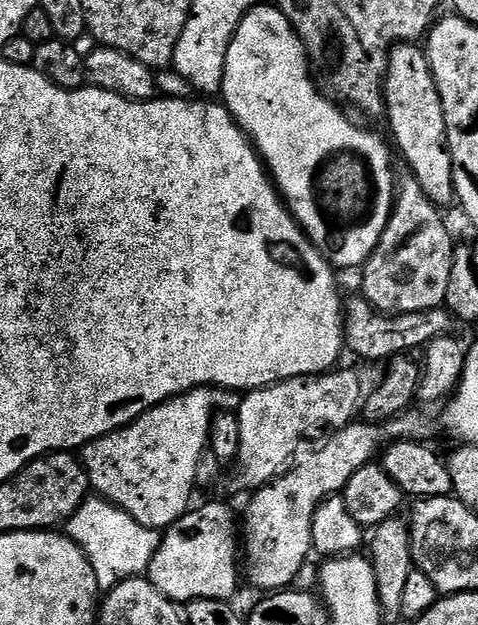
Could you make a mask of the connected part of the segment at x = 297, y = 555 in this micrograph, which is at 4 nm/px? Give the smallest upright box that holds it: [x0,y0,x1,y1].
[243,420,383,592]

